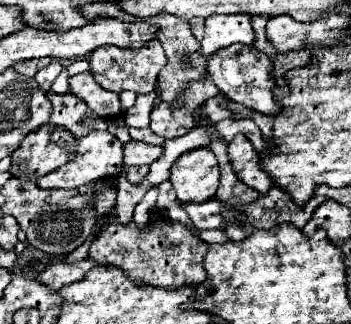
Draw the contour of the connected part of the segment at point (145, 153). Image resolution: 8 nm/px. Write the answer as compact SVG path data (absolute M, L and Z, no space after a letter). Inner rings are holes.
M130 140L128 144L124 144L124 164L126 166L150 166L152 160L160 156L160 152L162 152L162 146L152 146L152 144Z

